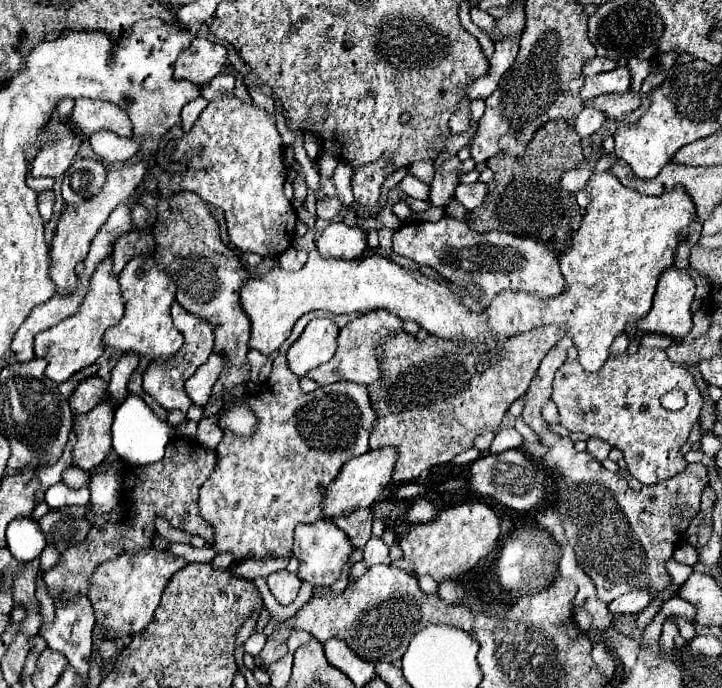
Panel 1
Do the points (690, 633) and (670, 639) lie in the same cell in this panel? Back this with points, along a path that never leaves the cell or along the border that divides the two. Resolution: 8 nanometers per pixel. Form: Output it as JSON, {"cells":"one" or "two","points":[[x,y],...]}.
{"cells":"two","points":[[668,620],[674,621],[674,623],[678,626],[682,638],[684,638],[684,640],[686,640],[687,643]]}

